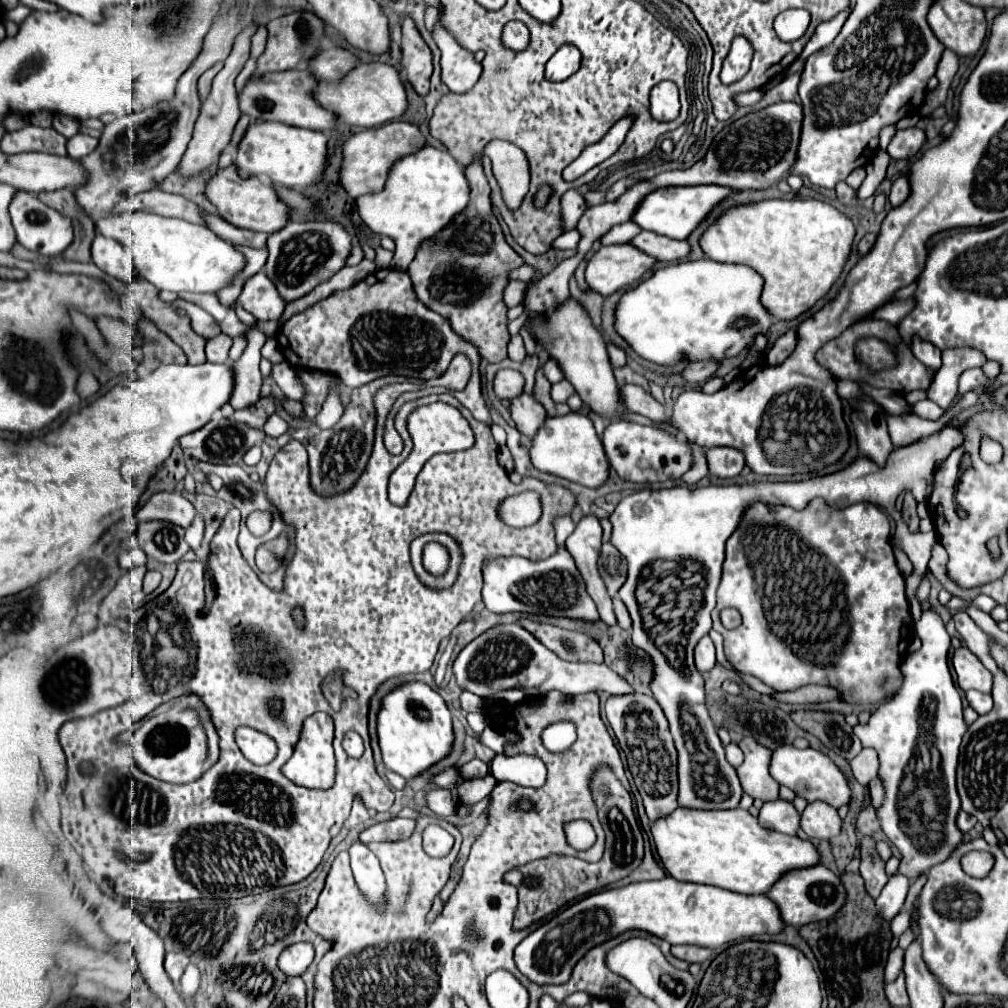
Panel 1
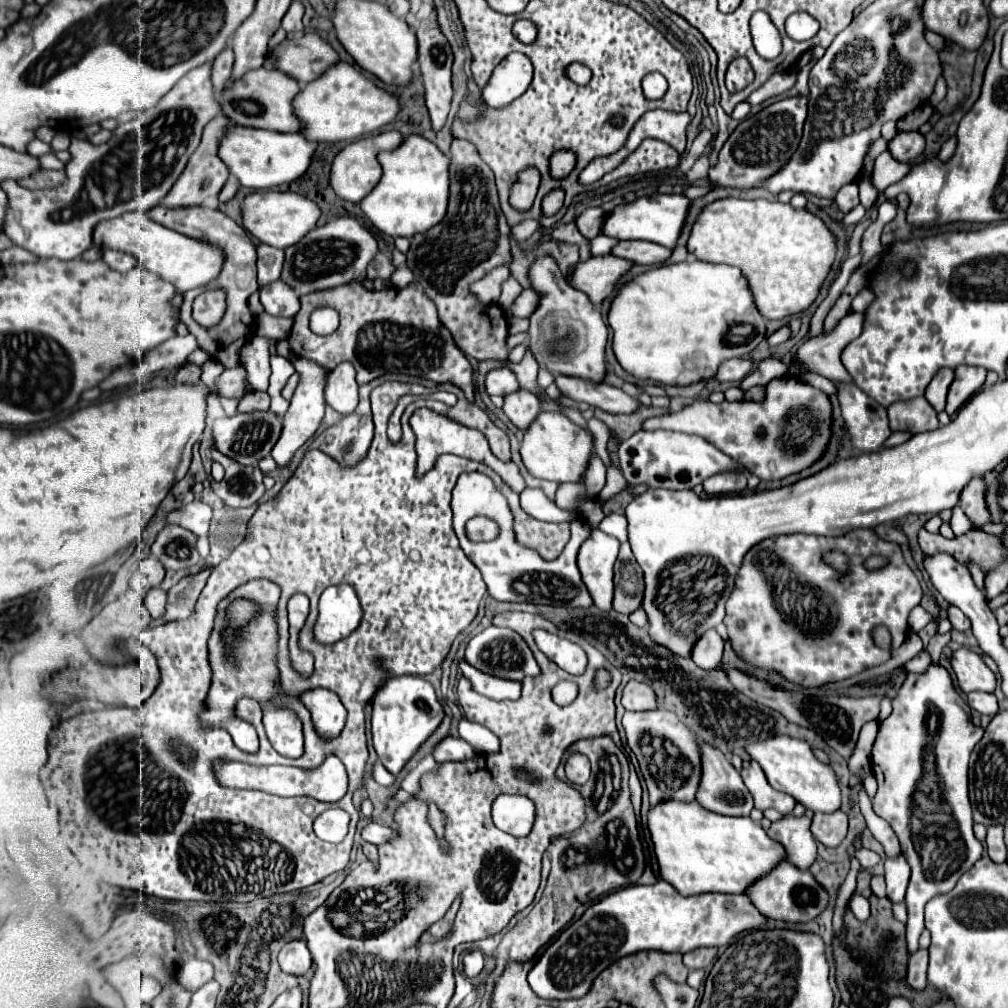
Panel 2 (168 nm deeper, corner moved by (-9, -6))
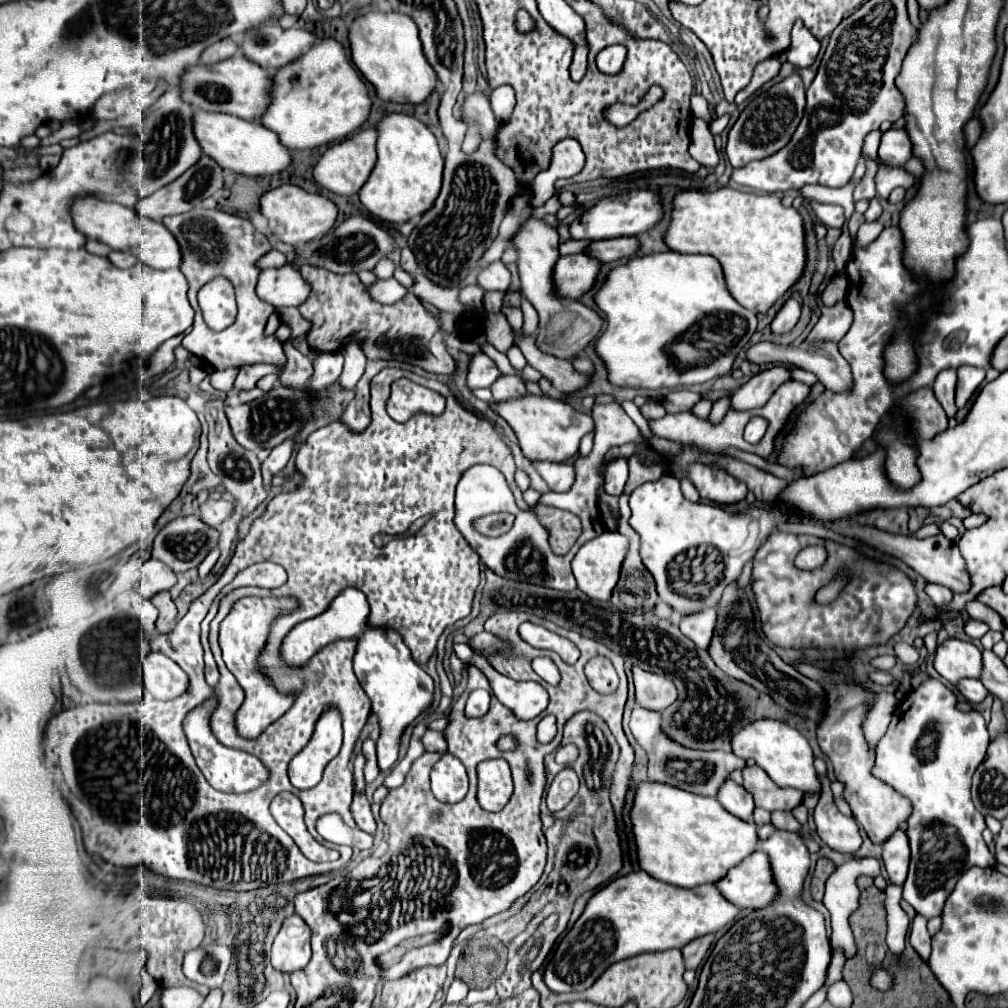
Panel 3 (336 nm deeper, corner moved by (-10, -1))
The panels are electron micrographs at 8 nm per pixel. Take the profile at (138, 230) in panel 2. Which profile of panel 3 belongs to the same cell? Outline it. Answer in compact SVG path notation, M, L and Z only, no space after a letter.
M83 196L73 200L73 204L69 206L69 214L75 228L81 234L85 234L85 238L103 242L113 250L131 252L151 268L179 268L181 264L181 250L173 234L169 234L169 230L165 230L161 222L149 222L147 218L137 218L137 212L133 208L125 208L113 202L103 202L95 196Z

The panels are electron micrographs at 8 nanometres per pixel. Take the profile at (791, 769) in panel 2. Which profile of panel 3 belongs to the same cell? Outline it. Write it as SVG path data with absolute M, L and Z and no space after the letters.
M763 718L763 720L745 724L739 732L731 736L731 750L735 756L743 760L753 760L755 764L759 764L769 774L769 778L779 786L797 788L803 792L821 788L821 782L817 780L817 772L813 768L811 746L807 744L807 740L801 736L799 730L791 728L781 720Z

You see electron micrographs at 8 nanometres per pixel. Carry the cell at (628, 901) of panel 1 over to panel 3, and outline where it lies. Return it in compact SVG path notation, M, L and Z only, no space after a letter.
M643 870L619 876L597 890L579 920L563 936L545 968L545 984L553 992L577 992L589 988L611 964L643 954L683 948L693 938L729 928L739 910L717 894L713 884L679 888L651 878Z

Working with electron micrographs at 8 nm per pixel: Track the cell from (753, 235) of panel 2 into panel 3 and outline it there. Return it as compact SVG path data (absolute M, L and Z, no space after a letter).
M725 186L719 190L681 190L673 196L671 222L663 242L673 252L709 254L719 260L727 290L741 306L751 312L767 312L803 274L805 266L805 232L799 212L785 208L775 194L751 194Z

